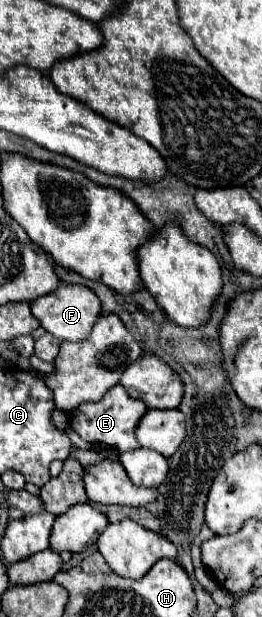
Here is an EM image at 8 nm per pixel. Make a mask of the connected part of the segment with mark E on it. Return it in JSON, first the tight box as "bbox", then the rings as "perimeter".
{"bbox":[69,384,147,452],"perimeter":[[[121,384],[113,386],[101,400],[97,402],[83,402],[69,418],[71,428],[87,442],[93,444],[107,444],[109,448],[117,450],[117,452],[125,452],[125,450],[135,450],[137,448],[137,440],[133,436],[133,430],[137,426],[137,422],[141,420],[141,416],[145,414],[147,406],[141,400],[131,398],[125,388]]]}

